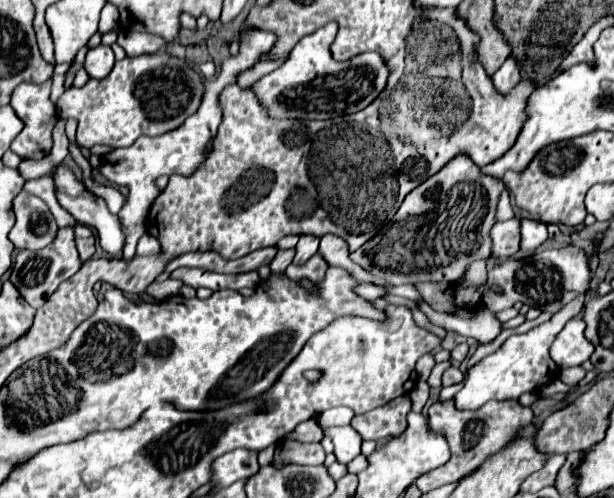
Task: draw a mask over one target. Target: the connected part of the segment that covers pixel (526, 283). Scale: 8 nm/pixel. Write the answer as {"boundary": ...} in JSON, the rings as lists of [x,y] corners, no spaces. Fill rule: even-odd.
{"boundary":[[[566,246],[558,250],[542,250],[534,254],[526,254],[520,258],[508,258],[502,264],[494,266],[488,272],[488,282],[498,284],[502,294],[488,294],[486,308],[492,312],[500,312],[504,308],[522,302],[530,308],[540,308],[542,312],[558,312],[562,310],[572,298],[584,294],[588,290],[588,256],[578,246]]]}

